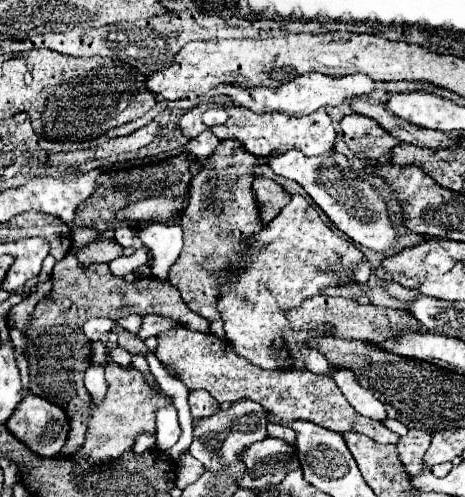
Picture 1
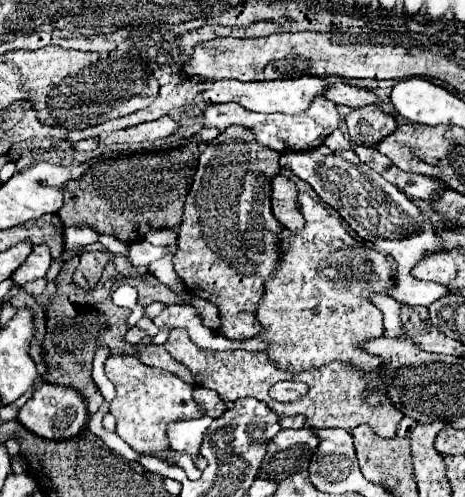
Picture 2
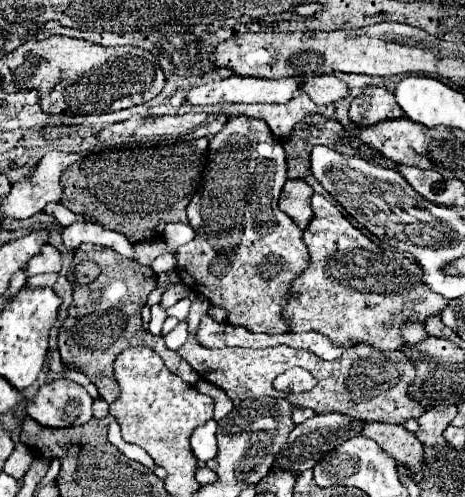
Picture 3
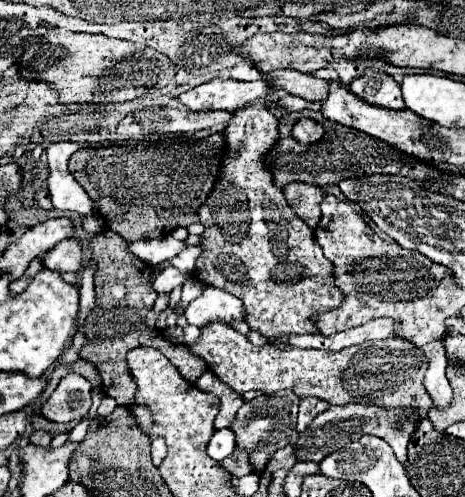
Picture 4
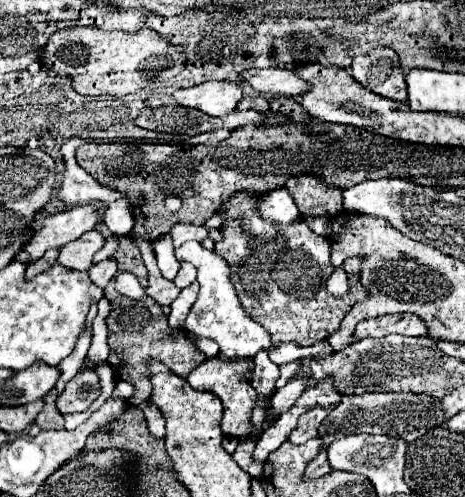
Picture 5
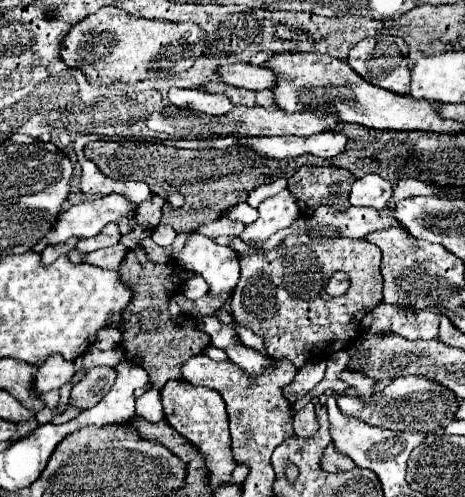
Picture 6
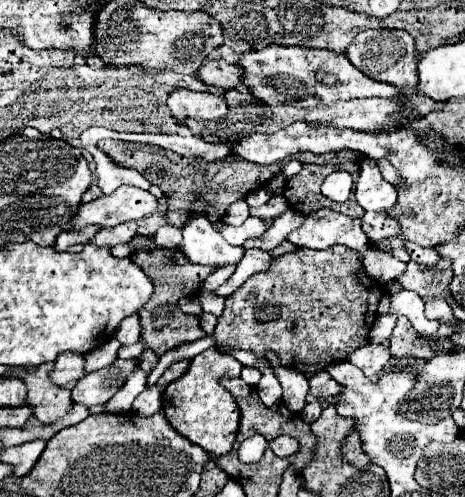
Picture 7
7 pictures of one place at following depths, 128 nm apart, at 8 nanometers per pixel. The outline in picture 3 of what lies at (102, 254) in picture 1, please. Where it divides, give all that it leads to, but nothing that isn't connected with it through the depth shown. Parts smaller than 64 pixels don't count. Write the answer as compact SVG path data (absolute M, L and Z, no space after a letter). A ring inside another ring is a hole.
M84 260L74 268L74 280L78 284L90 284L92 280L96 280L100 274L100 266L92 260Z

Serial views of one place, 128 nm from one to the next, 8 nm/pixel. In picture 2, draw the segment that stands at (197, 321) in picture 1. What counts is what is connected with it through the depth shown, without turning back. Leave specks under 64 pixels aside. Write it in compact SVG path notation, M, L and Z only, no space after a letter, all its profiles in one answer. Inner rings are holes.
M74 256L65 263L58 276L56 276L56 282L58 282L56 288L58 290L56 290L54 298L50 300L50 304L46 304L46 308L44 308L46 310L46 336L44 336L40 346L44 348L44 360L42 362L48 368L48 372L44 376L44 382L74 388L76 392L80 392L86 398L88 420L90 420L90 416L96 414L98 408L104 402L100 390L92 384L92 376L90 376L92 356L94 356L96 348L98 346L108 346L110 352L114 352L114 354L134 352L134 346L130 346L122 340L122 336L128 332L126 318L130 316L130 310L116 306L110 298L110 292L114 292L120 284L130 284L138 290L138 304L152 304L152 302L192 304L196 308L196 312L200 314L200 318L202 318L202 322L206 327L216 331L219 330L221 322L220 314L216 312L214 304L208 304L206 300L200 300L200 298L190 298L190 294L178 296L174 290L164 286L152 274L142 274L138 278L124 278L116 272L112 262L106 264L106 268L102 272L102 278L100 278L100 282L94 290L76 288L76 286L72 286L72 276L78 263L79 259Z

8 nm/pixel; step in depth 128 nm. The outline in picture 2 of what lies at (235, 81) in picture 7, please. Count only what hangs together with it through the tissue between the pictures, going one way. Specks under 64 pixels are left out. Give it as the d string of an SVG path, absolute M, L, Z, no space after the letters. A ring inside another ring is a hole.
M332 84L324 96L326 96L328 100L332 100L334 104L342 104L342 106L348 106L348 108L378 106L382 112L392 114L392 116L398 118L396 110L392 108L390 102L384 102L384 100L380 100L376 94L372 94L372 92L368 92L368 90L354 88L354 86L350 86L350 84Z

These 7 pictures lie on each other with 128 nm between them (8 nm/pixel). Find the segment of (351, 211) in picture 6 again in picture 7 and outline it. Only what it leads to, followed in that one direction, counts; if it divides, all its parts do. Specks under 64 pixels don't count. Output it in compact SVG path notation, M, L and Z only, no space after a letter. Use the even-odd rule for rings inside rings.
M364 212L360 222L362 230L368 232L372 242L396 236L400 232L400 224L394 218L388 218L386 212ZM418 246L418 250L416 250L416 248L410 248L408 254L412 256L414 262L424 264L424 266L434 266L434 264L438 262L438 258L440 258L440 256L434 252L434 248L420 248L420 246Z

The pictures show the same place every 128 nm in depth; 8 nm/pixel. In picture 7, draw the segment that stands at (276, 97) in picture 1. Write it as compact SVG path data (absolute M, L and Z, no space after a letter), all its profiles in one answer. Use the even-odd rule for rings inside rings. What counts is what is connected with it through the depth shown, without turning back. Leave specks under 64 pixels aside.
M176 88L168 96L168 108L176 120L196 118L196 120L218 120L228 112L228 104L222 96L194 92L188 88Z

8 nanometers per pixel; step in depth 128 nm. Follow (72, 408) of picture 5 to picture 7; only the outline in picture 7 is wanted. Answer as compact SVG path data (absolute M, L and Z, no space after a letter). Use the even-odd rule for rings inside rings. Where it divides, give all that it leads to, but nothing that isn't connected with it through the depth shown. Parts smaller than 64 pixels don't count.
M114 360L110 366L96 370L92 374L86 374L70 394L72 402L82 404L86 408L108 402L116 392L116 388L124 384L128 372L136 368L136 364L138 360Z

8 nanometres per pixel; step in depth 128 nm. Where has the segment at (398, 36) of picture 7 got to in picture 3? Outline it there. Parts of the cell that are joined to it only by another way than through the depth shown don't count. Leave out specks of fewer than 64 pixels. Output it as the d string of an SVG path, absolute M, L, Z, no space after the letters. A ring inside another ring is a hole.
M378 86L366 88L358 98L352 100L350 110L348 110L350 122L356 124L358 128L366 128L384 120L396 120L402 116L404 112L396 104L394 94Z

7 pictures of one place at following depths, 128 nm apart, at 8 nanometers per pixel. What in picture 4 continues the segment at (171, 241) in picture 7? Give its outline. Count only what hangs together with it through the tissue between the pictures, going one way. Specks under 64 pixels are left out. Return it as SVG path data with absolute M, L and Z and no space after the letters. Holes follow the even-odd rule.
M168 266L168 268L164 268L164 270L156 276L156 280L152 282L152 288L154 288L158 294L170 294L176 286L182 286L184 280L186 280L186 278L184 278L174 266Z

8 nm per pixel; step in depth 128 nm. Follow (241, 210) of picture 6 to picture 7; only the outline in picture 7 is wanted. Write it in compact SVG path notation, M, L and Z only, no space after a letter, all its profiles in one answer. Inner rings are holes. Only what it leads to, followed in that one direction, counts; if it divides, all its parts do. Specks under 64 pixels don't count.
M270 196L270 200L260 206L260 208L250 208L250 216L256 218L276 218L280 214L284 214L288 208L288 202L284 200L284 196Z

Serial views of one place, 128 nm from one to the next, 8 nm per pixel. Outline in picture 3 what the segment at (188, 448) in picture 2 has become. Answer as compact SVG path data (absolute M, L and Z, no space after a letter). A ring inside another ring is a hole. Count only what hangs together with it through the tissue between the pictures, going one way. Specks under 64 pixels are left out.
M208 420L198 426L190 436L190 452L198 462L212 460L216 456L216 422Z

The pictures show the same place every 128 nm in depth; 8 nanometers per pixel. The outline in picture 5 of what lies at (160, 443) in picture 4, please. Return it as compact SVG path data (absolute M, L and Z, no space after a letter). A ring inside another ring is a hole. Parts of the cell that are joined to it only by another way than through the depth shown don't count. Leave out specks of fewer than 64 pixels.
M144 402L144 404L140 404L140 410L146 414L148 428L150 428L152 436L154 436L154 438L164 438L164 434L166 434L166 432L164 432L164 418L160 416L160 412L156 412L154 404Z

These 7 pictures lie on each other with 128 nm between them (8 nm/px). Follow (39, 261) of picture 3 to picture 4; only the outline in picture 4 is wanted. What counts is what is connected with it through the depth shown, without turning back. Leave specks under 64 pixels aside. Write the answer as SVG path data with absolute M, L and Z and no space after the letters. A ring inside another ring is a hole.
M66 238L44 254L42 264L52 272L76 272L82 262L82 250L76 240Z

